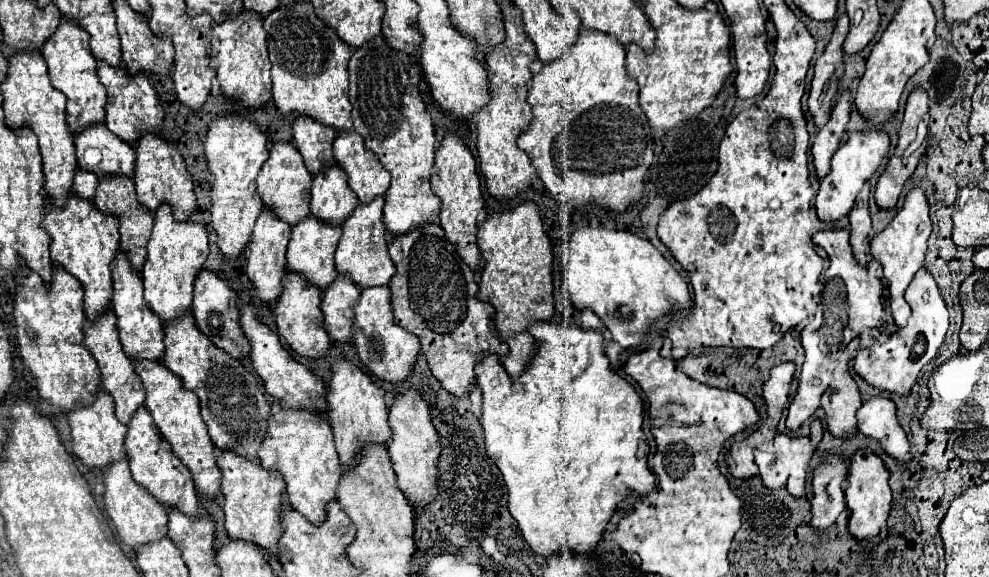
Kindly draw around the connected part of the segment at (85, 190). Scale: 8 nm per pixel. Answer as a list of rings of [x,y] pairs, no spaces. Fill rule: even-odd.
[[[82,167],[76,169],[76,175],[74,175],[74,193],[86,197],[86,199],[94,199],[94,189],[98,185],[98,177]]]

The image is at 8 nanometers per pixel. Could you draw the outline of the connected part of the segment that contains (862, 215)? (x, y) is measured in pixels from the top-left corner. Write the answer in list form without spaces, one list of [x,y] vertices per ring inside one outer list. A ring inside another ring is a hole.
[[[868,195],[866,197],[858,197],[852,211],[848,213],[850,219],[850,245],[854,251],[854,257],[860,265],[868,263],[868,235],[872,229],[872,221],[870,221],[870,211],[868,211]]]

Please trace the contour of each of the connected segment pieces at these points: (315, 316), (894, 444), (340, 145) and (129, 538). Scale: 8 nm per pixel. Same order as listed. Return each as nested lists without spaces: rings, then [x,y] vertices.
[[[286,271],[282,277],[282,293],[272,309],[276,315],[278,333],[288,341],[288,345],[298,355],[312,357],[312,359],[322,357],[330,347],[330,337],[324,329],[324,317],[320,311],[320,299],[322,299],[322,291],[316,289],[316,285],[312,285],[304,275]]]
[[[876,395],[870,399],[862,399],[862,407],[856,413],[858,429],[880,441],[882,449],[896,457],[898,461],[910,461],[908,439],[902,427],[896,421],[896,407],[892,399]]]
[[[338,131],[334,159],[348,173],[348,185],[358,195],[358,201],[370,201],[386,193],[390,173],[378,163],[376,153],[366,149],[364,137],[358,131]]]
[[[126,459],[110,463],[108,467],[102,469],[102,473],[104,473],[104,485],[106,485],[106,493],[104,493],[106,513],[110,515],[120,539],[128,547],[138,549],[140,545],[156,541],[158,537],[166,535],[166,521],[168,521],[166,519],[166,507],[156,497],[152,497],[144,489],[144,485],[140,485],[132,479]]]

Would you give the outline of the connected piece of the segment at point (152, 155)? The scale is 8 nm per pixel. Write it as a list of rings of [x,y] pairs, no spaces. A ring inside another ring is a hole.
[[[142,131],[142,135],[134,143],[134,149],[136,149],[134,183],[136,183],[138,201],[152,211],[156,211],[162,201],[166,201],[172,205],[174,217],[178,221],[188,219],[190,213],[196,209],[196,197],[192,191],[192,177],[186,169],[186,163],[180,151],[168,139],[164,139],[160,133],[154,133],[154,131],[146,131],[146,133]]]

